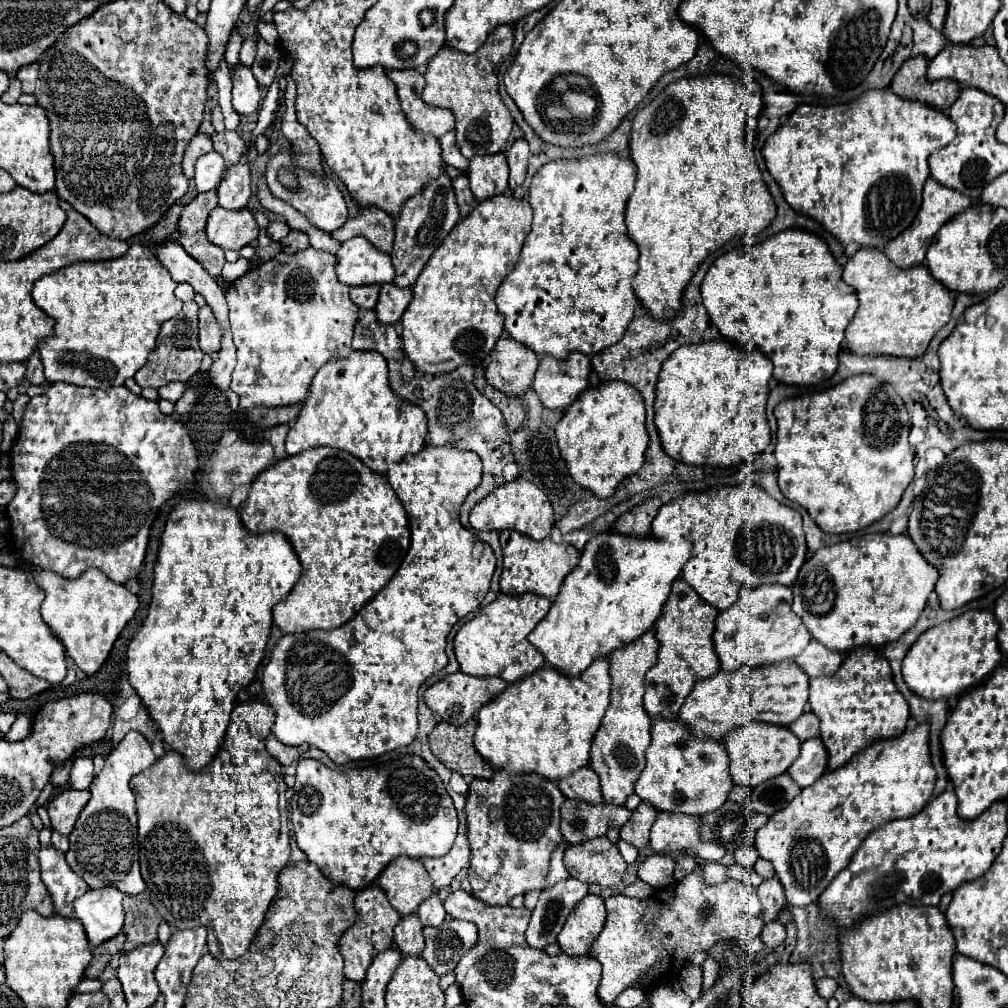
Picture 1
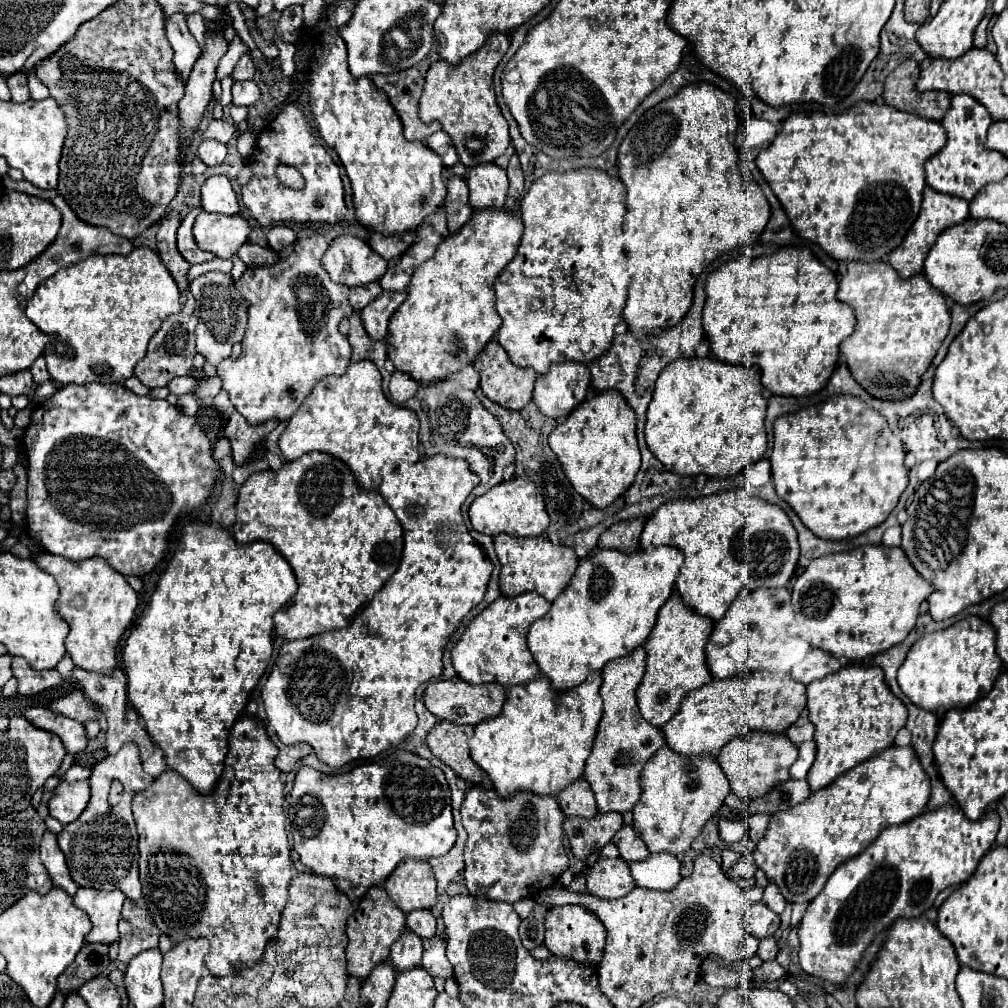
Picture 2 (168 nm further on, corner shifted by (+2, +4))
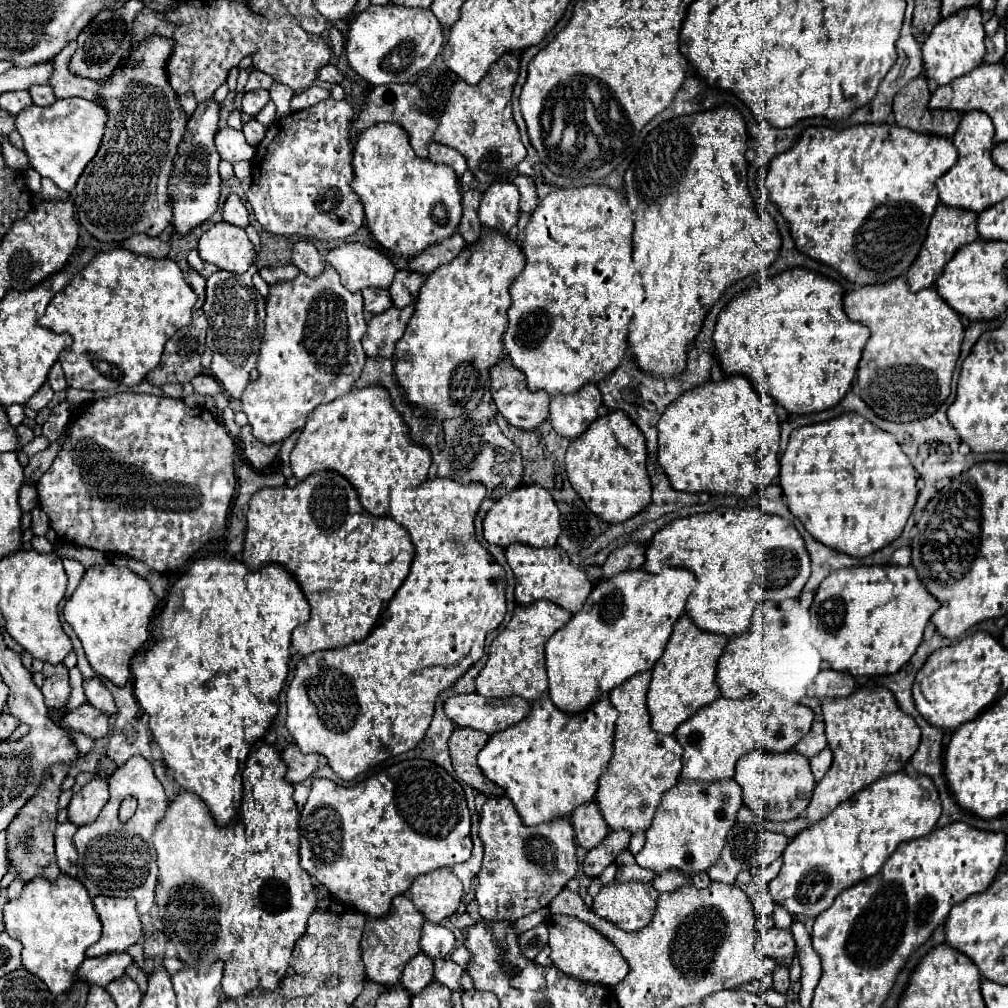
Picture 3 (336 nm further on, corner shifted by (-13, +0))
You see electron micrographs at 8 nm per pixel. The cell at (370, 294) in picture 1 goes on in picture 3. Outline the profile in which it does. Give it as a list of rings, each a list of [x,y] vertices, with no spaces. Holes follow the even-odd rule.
[[[367,288],[361,292],[365,298],[365,310],[371,314],[381,314],[391,308],[391,296],[387,290],[381,288]]]

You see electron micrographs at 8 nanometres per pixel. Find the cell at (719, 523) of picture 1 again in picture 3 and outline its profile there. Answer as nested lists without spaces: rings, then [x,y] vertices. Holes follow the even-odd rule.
[[[719,508],[709,514],[673,520],[653,536],[646,547],[645,557],[645,564],[637,570],[645,570],[649,574],[661,574],[671,568],[691,570],[696,581],[685,606],[687,616],[691,616],[695,626],[703,632],[723,634],[727,638],[747,632],[751,616],[763,600],[797,598],[809,578],[809,556],[795,526],[781,516],[765,514],[761,508]]]

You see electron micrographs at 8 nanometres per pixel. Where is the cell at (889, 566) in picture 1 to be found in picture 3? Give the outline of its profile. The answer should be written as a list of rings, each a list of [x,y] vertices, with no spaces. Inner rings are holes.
[[[857,566],[831,572],[817,588],[815,600],[811,604],[811,622],[815,648],[821,658],[837,672],[851,672],[851,676],[883,676],[895,674],[909,658],[915,654],[923,640],[923,630],[939,608],[927,588],[917,578],[913,566]]]

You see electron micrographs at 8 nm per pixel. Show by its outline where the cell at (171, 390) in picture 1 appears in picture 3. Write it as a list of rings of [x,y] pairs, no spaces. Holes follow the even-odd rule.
[[[199,374],[199,376],[195,376],[191,380],[191,384],[193,384],[195,392],[197,394],[203,394],[203,396],[215,396],[215,394],[221,392],[219,382],[211,374]]]

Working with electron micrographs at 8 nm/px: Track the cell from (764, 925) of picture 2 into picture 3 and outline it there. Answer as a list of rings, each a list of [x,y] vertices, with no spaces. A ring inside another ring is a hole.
[[[773,926],[767,934],[759,936],[755,948],[761,956],[771,958],[777,964],[783,964],[785,968],[791,968],[791,962],[795,956],[795,940],[789,932]]]

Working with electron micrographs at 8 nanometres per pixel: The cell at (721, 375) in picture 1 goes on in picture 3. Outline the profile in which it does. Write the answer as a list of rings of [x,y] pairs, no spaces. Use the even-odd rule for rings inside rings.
[[[729,376],[683,394],[679,400],[675,400],[675,404],[667,406],[657,430],[657,462],[675,490],[749,498],[753,492],[773,484],[779,474],[779,420],[775,414],[775,402],[773,398],[767,398],[763,392],[755,390],[745,376]]]

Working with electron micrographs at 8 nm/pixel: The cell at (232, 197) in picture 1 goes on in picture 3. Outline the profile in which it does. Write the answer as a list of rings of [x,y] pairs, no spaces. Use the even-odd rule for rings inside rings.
[[[231,194],[223,204],[223,220],[233,226],[245,228],[249,224],[249,214],[243,200],[237,194]]]

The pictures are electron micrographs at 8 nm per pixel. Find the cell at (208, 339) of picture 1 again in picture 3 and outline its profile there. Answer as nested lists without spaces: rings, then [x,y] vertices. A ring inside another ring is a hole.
[[[251,266],[245,274],[219,270],[217,274],[207,278],[207,300],[203,304],[203,312],[209,318],[207,348],[211,348],[213,352],[211,374],[221,382],[221,386],[229,392],[229,396],[237,400],[249,382],[249,372],[255,368],[255,360],[257,360],[257,352],[265,328],[263,324],[265,298],[255,290],[251,282],[253,274],[255,274],[255,266]]]

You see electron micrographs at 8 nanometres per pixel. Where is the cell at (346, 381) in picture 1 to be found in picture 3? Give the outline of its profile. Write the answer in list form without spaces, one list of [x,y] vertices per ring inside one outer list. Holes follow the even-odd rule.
[[[381,386],[351,390],[331,404],[319,406],[311,412],[311,420],[307,420],[291,452],[291,470],[297,482],[319,470],[333,470],[357,488],[361,506],[373,516],[387,514],[389,496],[395,502],[405,492],[417,490],[427,480],[429,466],[431,454],[409,440],[407,426],[393,408],[389,392]]]

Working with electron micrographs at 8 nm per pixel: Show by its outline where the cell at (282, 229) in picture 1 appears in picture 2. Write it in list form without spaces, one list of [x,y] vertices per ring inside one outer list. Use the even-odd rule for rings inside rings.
[[[276,224],[268,230],[268,244],[272,250],[280,252],[284,246],[290,246],[294,242],[294,230],[286,224]]]

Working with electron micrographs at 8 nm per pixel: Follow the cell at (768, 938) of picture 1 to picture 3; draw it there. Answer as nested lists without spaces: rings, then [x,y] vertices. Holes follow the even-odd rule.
[[[777,966],[775,968],[775,974],[773,974],[773,980],[775,980],[775,990],[781,992],[781,994],[787,994],[789,986],[791,986],[791,980],[789,980],[789,970],[783,968],[783,966]]]

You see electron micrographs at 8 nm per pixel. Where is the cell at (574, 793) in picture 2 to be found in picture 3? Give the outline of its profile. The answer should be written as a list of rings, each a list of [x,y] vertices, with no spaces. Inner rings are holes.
[[[587,802],[579,806],[571,814],[571,826],[575,830],[575,838],[579,846],[583,846],[587,852],[595,846],[599,846],[605,836],[609,834],[609,828],[599,812],[599,806],[595,802]]]

